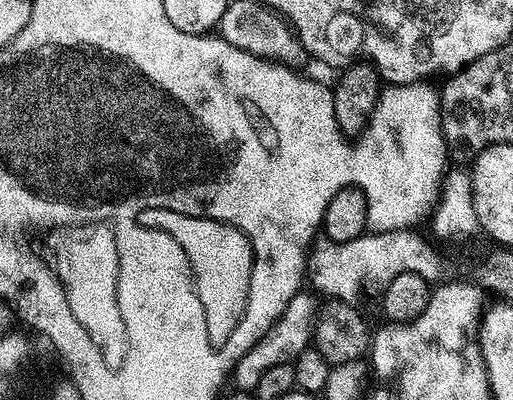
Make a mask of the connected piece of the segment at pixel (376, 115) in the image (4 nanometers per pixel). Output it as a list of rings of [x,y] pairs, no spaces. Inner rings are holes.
[[[433,83],[392,84],[383,87],[378,93],[378,101],[369,122],[366,123],[366,127],[362,129],[357,139],[353,141],[353,144],[355,143],[354,149],[350,152],[350,160],[354,163],[354,178],[352,180],[355,185],[362,189],[367,198],[368,226],[371,231],[386,232],[413,229],[433,210],[434,203],[438,200],[438,191],[442,188],[442,175],[446,172],[446,155],[448,155],[448,149],[446,139],[442,133],[442,97],[439,89],[437,87],[433,88],[430,84]]]

